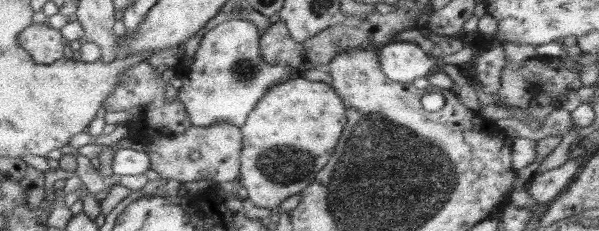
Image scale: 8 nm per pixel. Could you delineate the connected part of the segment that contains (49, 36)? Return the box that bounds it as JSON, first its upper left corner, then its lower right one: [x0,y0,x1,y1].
[18,22,64,64]

